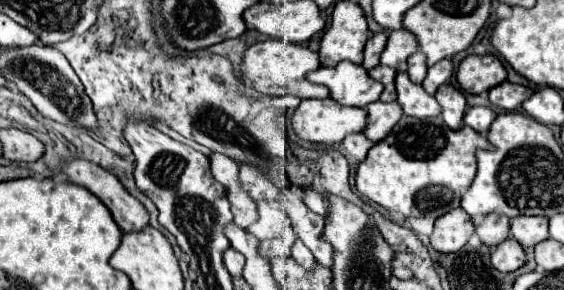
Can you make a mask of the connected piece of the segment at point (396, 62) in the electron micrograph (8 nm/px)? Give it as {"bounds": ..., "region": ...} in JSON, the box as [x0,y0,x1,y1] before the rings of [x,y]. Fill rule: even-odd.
{"bounds":[381,30,419,72],"region":[[[395,30],[391,32],[387,46],[381,54],[381,64],[395,68],[397,72],[405,72],[407,70],[407,58],[417,52],[419,46],[415,44],[415,36],[411,36],[411,32],[407,30]]]}

